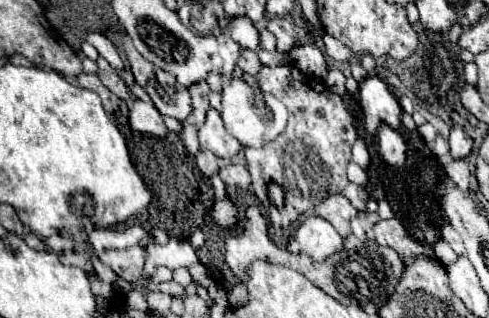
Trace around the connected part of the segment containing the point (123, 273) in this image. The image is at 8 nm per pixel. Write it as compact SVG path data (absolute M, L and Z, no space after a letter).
M128 247L128 249L112 249L100 257L104 265L108 265L116 275L128 281L136 281L142 273L144 265L144 247Z

